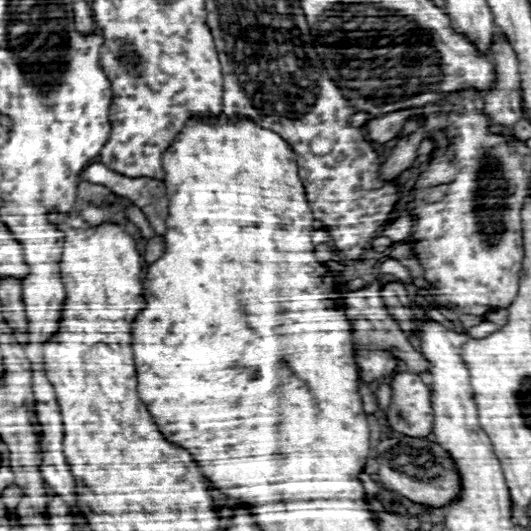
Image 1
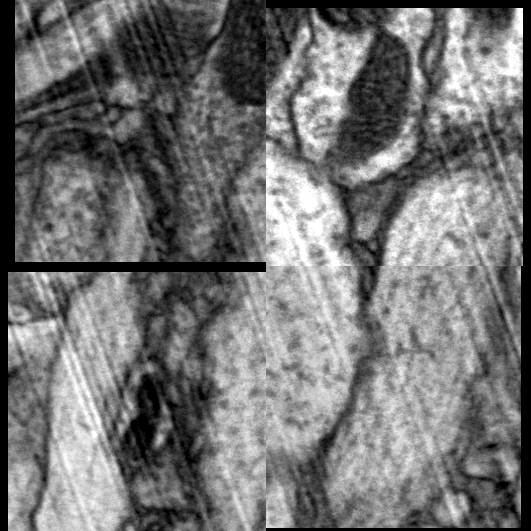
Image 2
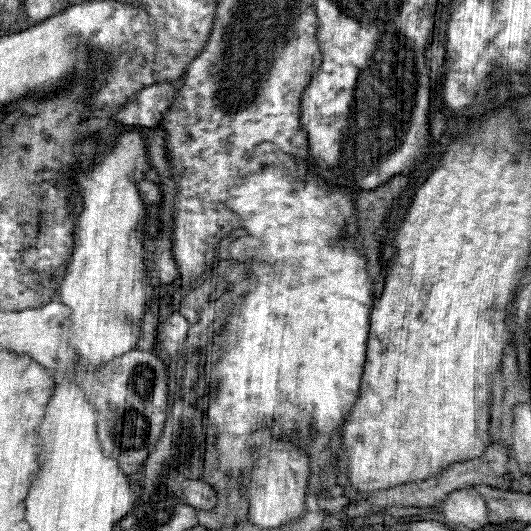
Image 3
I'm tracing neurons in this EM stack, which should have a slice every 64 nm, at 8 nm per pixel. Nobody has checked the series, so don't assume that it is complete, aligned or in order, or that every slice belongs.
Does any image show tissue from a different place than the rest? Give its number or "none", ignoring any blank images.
none

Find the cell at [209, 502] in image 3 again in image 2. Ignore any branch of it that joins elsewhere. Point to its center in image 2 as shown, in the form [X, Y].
[154, 485]

